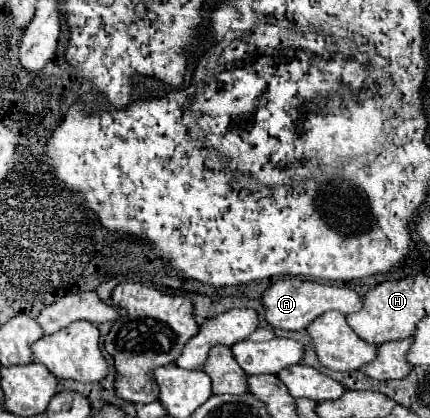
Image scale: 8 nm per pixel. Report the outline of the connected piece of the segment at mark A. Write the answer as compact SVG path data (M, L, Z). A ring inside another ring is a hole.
M296 277L276 281L262 297L266 307L266 319L270 325L288 329L288 331L302 331L306 329L316 317L326 311L340 311L344 315L356 313L362 309L362 297L348 289L348 287L334 287L334 285L320 285L314 281L302 281Z

